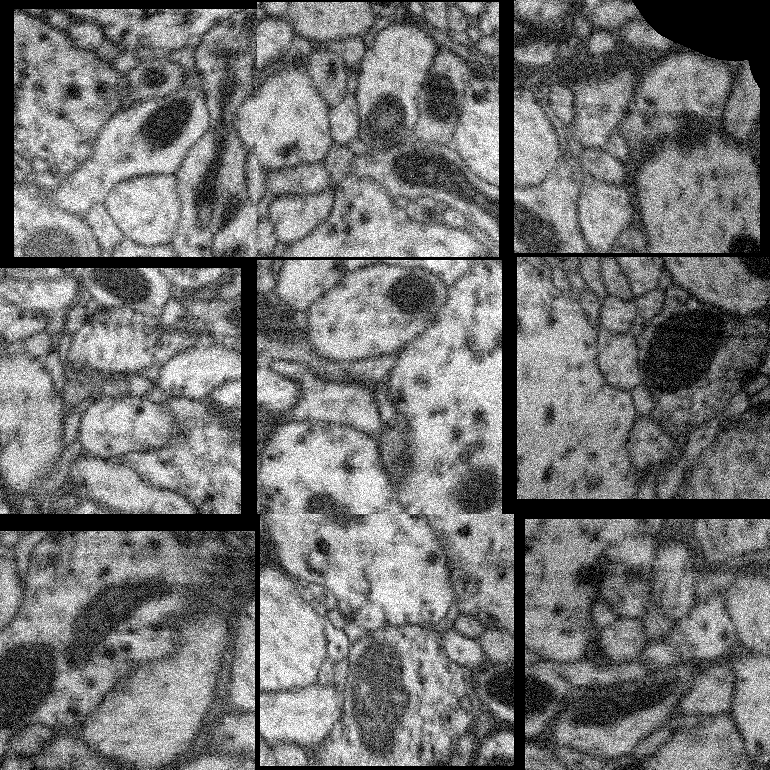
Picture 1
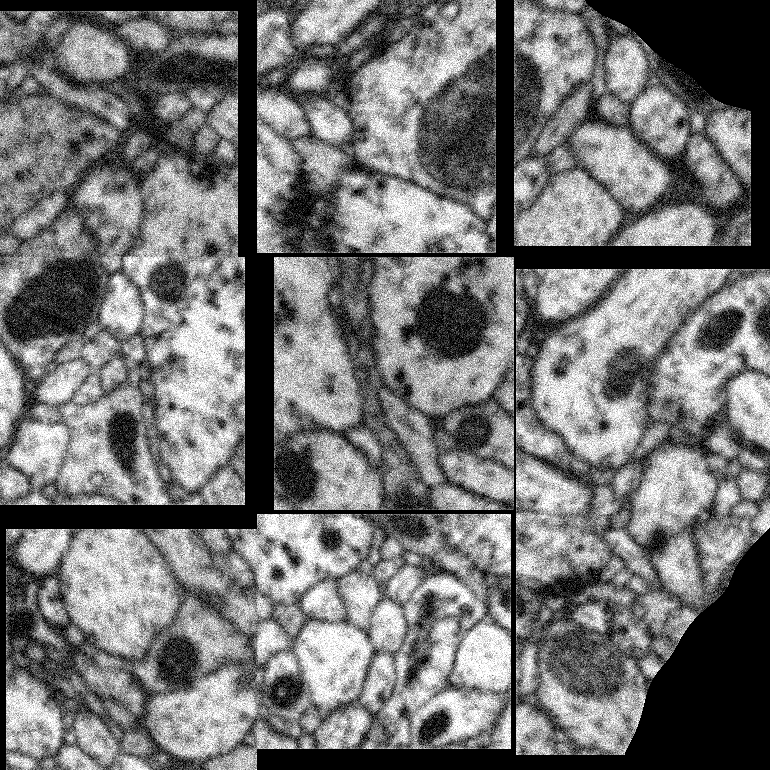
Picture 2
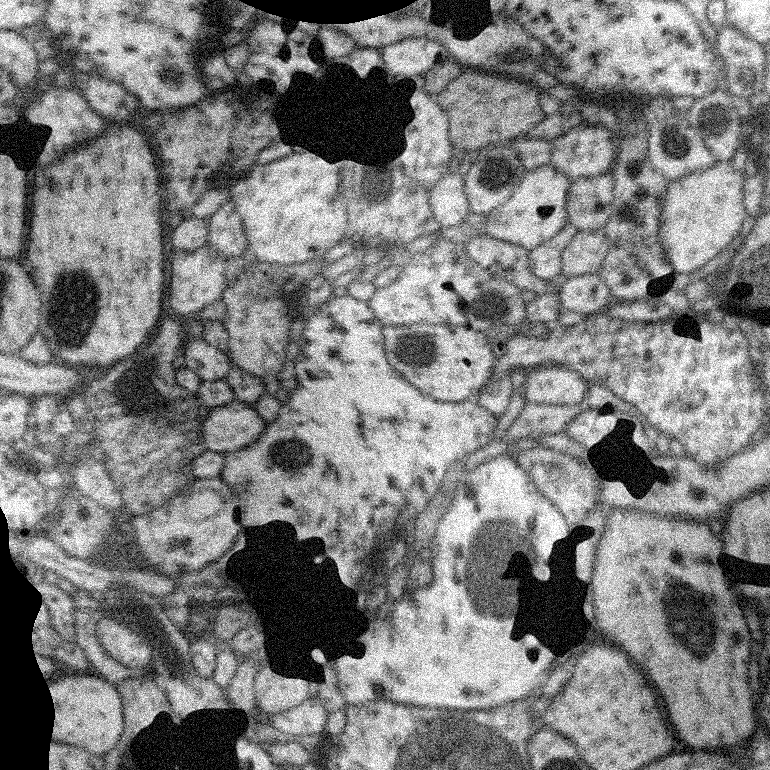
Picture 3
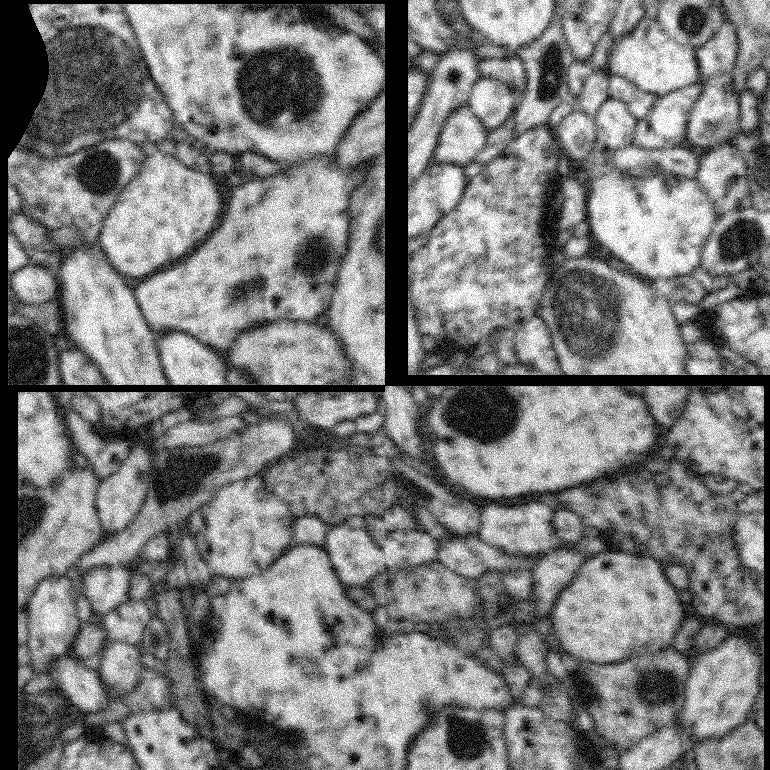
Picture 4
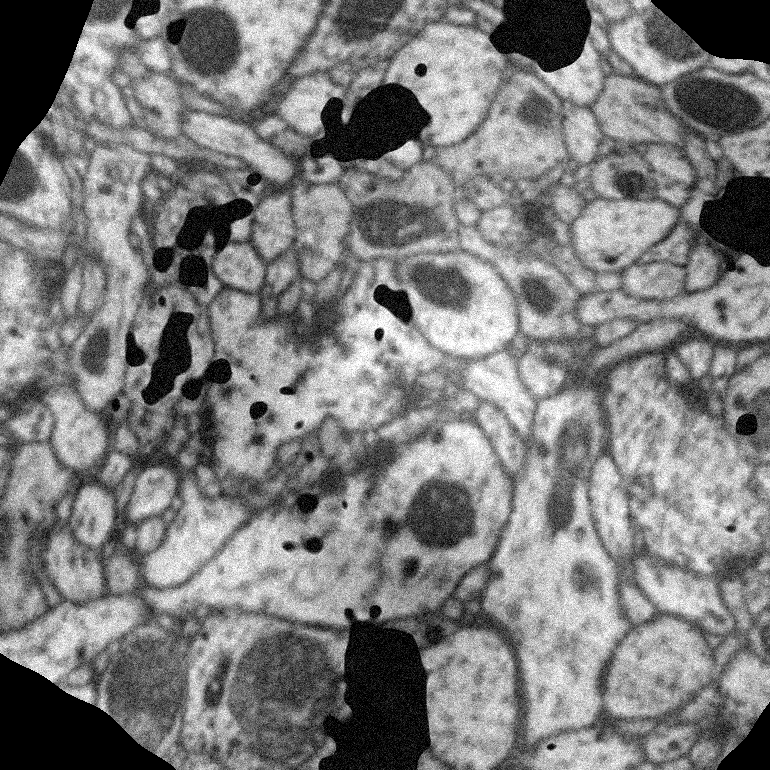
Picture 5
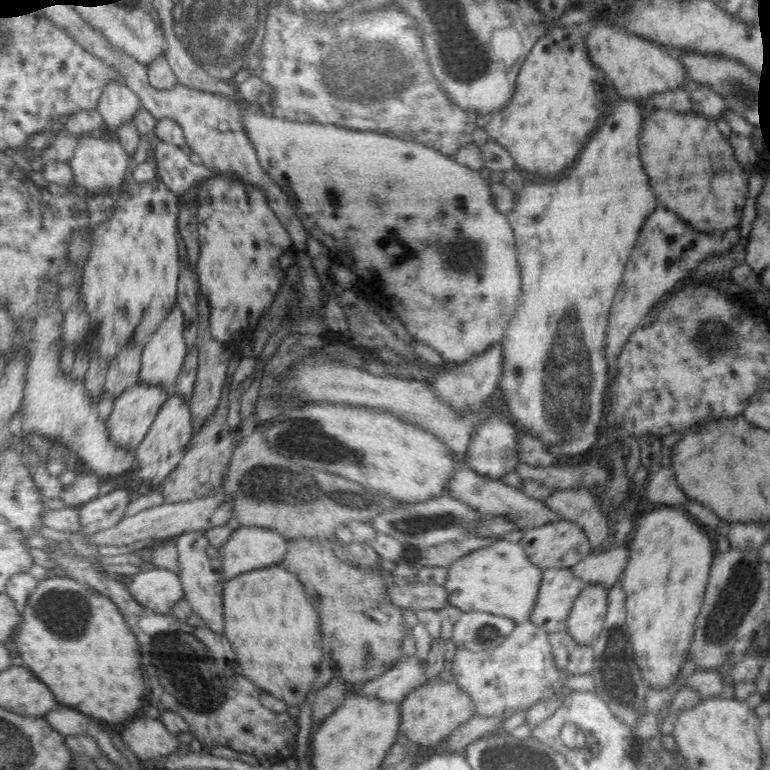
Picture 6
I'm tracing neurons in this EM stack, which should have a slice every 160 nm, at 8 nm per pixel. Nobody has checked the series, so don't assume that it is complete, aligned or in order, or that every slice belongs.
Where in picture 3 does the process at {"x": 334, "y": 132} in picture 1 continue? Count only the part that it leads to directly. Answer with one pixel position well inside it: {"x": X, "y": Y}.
{"x": 448, "y": 200}

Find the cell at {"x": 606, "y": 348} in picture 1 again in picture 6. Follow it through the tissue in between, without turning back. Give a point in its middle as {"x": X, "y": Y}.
{"x": 135, "y": 414}

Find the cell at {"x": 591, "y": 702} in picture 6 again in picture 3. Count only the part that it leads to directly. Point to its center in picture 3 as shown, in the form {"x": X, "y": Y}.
{"x": 633, "y": 51}

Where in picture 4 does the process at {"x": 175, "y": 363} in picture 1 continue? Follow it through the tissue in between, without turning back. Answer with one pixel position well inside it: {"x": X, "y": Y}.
{"x": 494, "y": 104}

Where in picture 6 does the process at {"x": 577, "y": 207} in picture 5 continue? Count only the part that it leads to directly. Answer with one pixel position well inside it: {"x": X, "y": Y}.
{"x": 427, "y": 595}

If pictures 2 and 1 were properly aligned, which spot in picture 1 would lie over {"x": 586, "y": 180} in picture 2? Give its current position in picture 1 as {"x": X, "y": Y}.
{"x": 285, "y": 697}

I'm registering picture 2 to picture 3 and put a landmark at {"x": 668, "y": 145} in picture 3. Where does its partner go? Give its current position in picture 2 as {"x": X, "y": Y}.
{"x": 423, "y": 722}

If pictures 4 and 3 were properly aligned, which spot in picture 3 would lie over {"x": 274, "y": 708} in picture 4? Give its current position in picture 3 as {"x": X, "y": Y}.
{"x": 361, "y": 546}

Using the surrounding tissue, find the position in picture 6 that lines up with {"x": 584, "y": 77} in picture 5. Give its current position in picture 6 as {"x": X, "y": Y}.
{"x": 391, "y": 727}

